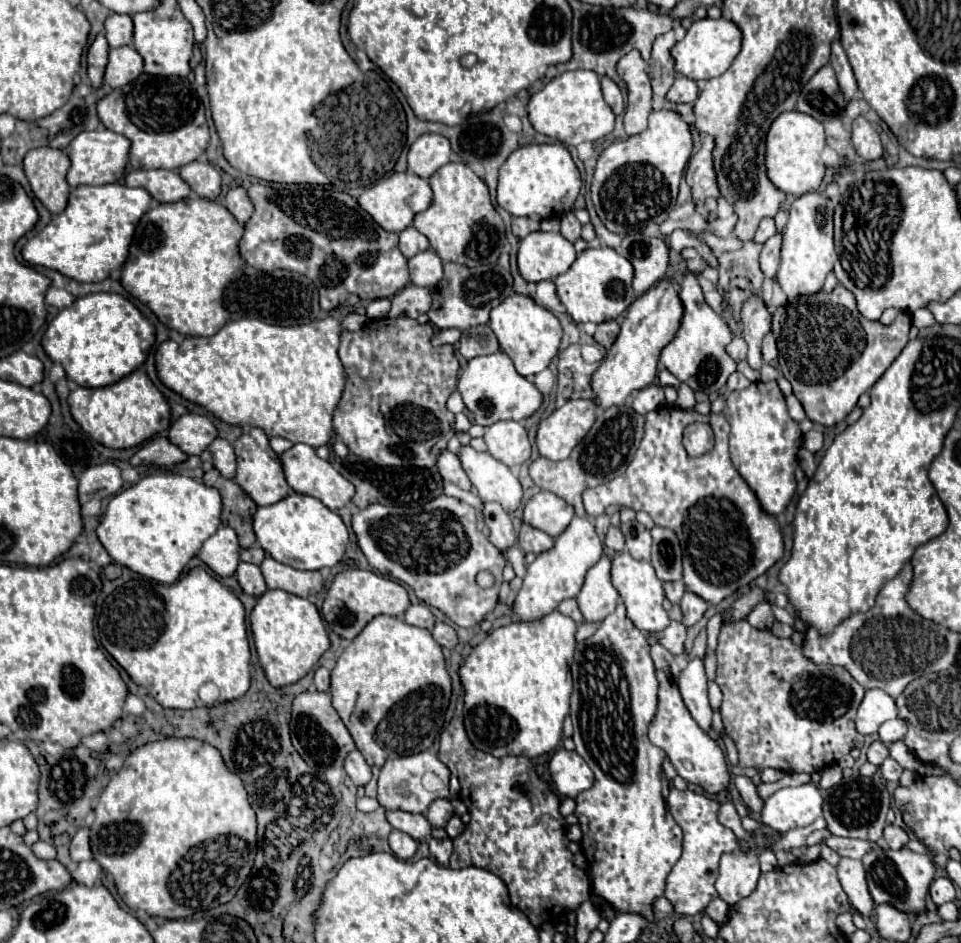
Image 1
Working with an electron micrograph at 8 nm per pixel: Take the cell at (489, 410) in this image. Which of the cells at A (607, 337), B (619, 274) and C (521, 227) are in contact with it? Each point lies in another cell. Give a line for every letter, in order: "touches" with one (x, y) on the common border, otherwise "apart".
A: apart
B: apart
C: apart

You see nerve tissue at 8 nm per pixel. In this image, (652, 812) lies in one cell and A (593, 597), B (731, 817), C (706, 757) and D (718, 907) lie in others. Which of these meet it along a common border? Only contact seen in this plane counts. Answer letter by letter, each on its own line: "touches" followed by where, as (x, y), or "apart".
A: touches (610, 612)
B: apart
C: touches (653, 717)
D: apart

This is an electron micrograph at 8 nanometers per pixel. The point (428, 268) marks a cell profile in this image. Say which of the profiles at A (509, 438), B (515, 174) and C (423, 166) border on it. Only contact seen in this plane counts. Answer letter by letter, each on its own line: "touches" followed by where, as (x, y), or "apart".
A: apart
B: apart
C: apart

